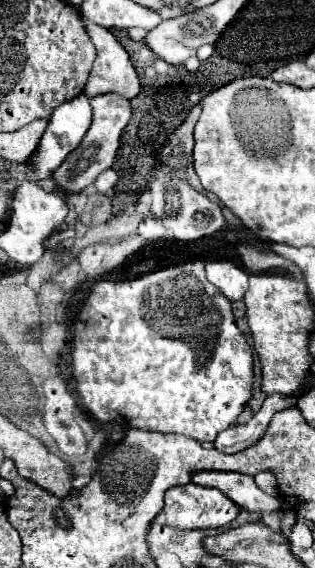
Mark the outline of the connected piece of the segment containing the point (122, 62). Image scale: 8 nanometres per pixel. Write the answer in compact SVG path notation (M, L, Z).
M84 20L86 24L86 32L96 48L96 60L94 60L94 66L92 66L92 72L90 72L90 78L88 78L88 84L84 88L84 94L88 98L94 98L98 94L106 94L106 92L114 92L114 94L120 94L128 100L132 100L138 92L140 92L140 80L138 80L138 74L130 62L130 56L128 52L122 48L122 44L102 26L90 22L90 20Z

